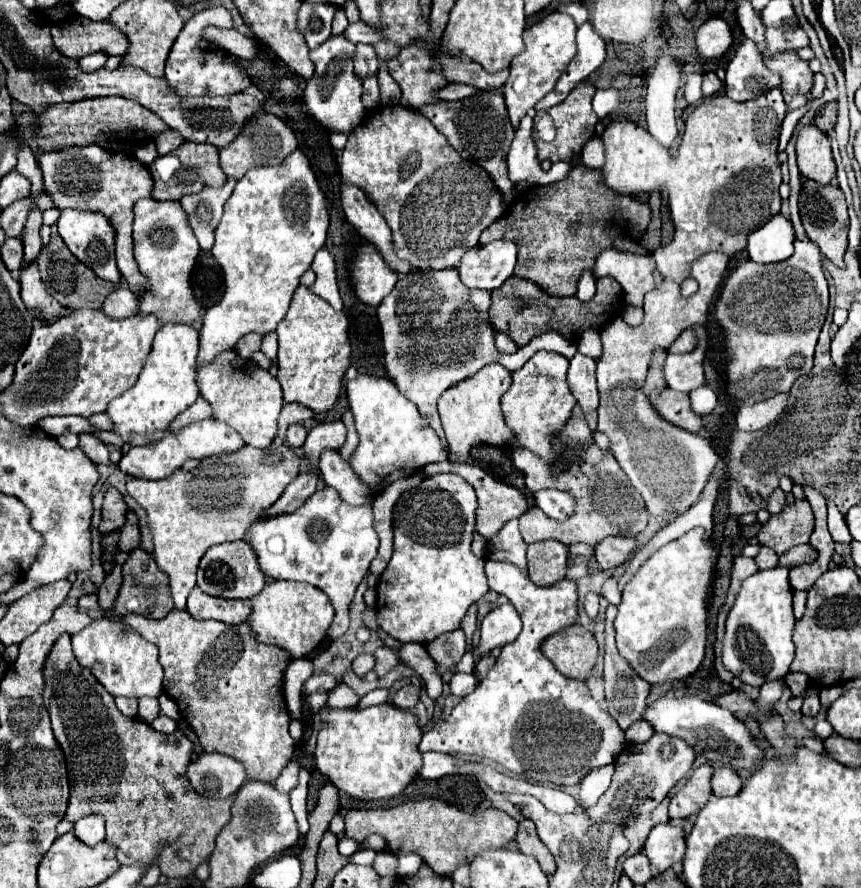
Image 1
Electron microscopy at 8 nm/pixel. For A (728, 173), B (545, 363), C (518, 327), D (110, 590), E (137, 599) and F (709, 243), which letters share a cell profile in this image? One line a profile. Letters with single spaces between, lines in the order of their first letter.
A F
B
C
D
E

